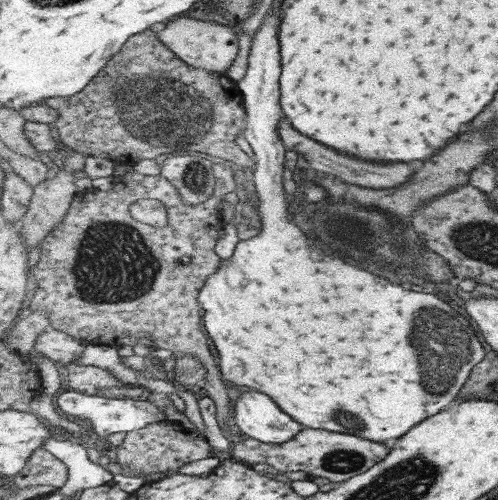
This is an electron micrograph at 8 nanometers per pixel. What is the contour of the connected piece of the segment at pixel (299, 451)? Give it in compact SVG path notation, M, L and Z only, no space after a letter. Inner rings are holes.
M306 427L294 439L284 444L268 444L248 438L232 447L233 459L239 459L246 464L265 463L280 473L302 471L312 477L324 477L332 483L342 483L359 475L364 475L380 460L387 459L392 448L388 444L380 444L361 436L318 430Z

